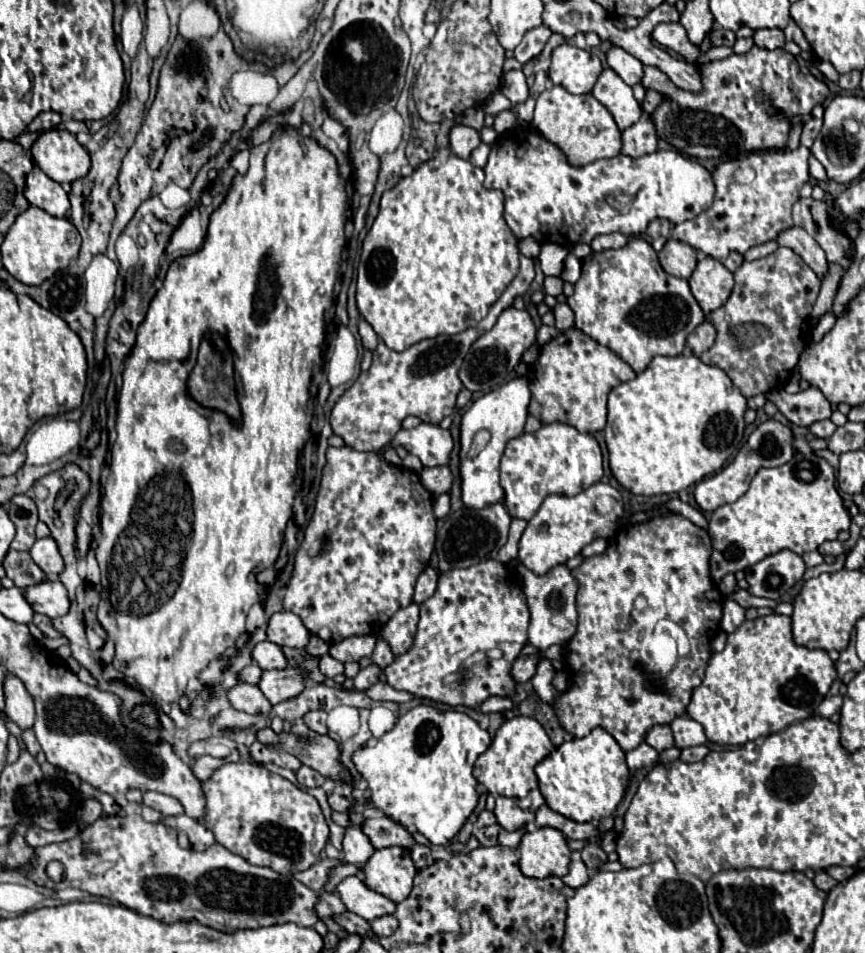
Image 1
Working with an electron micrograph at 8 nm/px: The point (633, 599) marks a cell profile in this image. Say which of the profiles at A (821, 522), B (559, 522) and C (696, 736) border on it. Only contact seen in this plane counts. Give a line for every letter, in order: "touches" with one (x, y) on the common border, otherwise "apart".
A: touches (710, 556)
B: touches (613, 533)
C: touches (676, 717)

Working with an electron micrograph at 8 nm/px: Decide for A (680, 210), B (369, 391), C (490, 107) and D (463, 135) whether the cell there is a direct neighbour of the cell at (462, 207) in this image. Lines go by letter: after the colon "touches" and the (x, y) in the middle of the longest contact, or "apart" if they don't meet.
A: touches (504, 216)
B: touches (459, 331)
C: apart
D: touches (457, 155)

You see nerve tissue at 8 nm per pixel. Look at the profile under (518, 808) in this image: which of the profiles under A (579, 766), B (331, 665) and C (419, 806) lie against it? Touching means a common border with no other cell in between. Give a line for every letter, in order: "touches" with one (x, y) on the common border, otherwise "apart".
A: touches (542, 795)
B: apart
C: apart

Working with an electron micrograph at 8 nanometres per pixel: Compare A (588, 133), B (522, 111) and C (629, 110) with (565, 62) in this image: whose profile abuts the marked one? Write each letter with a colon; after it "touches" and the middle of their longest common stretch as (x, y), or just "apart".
A: touches (569, 91)
B: apart
C: touches (596, 81)

